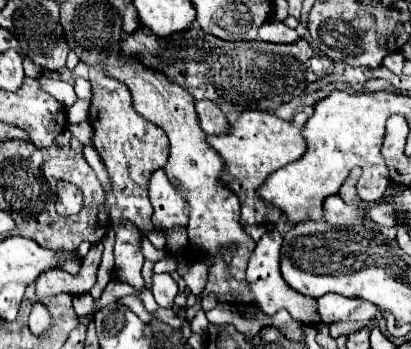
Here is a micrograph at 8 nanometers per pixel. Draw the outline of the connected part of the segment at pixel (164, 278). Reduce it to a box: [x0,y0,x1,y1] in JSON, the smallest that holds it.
[151,273,179,309]

